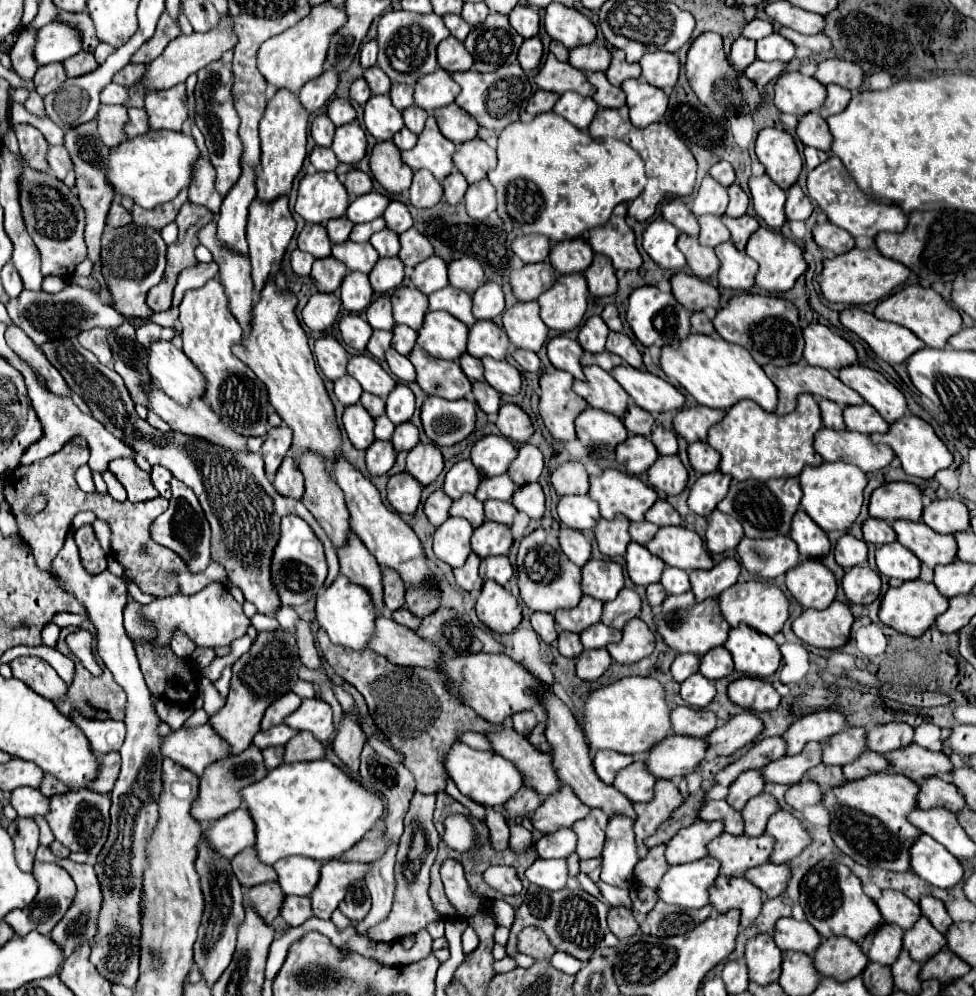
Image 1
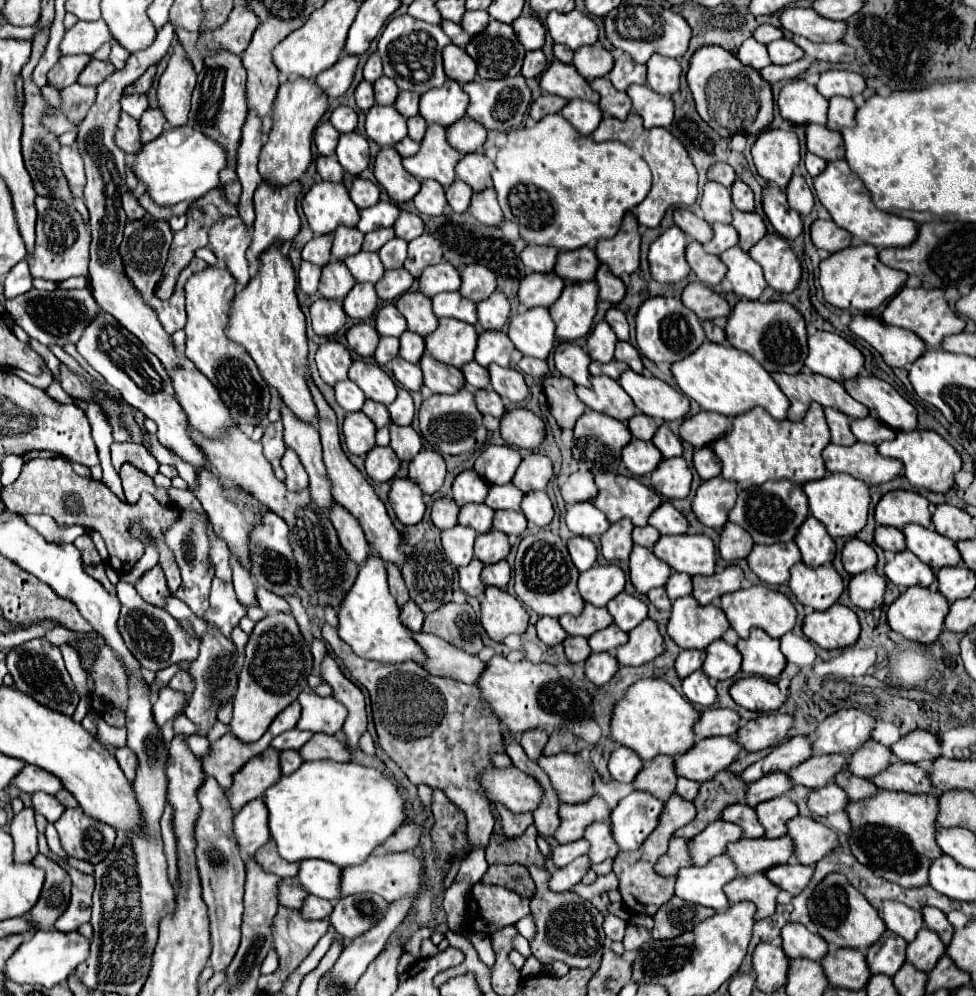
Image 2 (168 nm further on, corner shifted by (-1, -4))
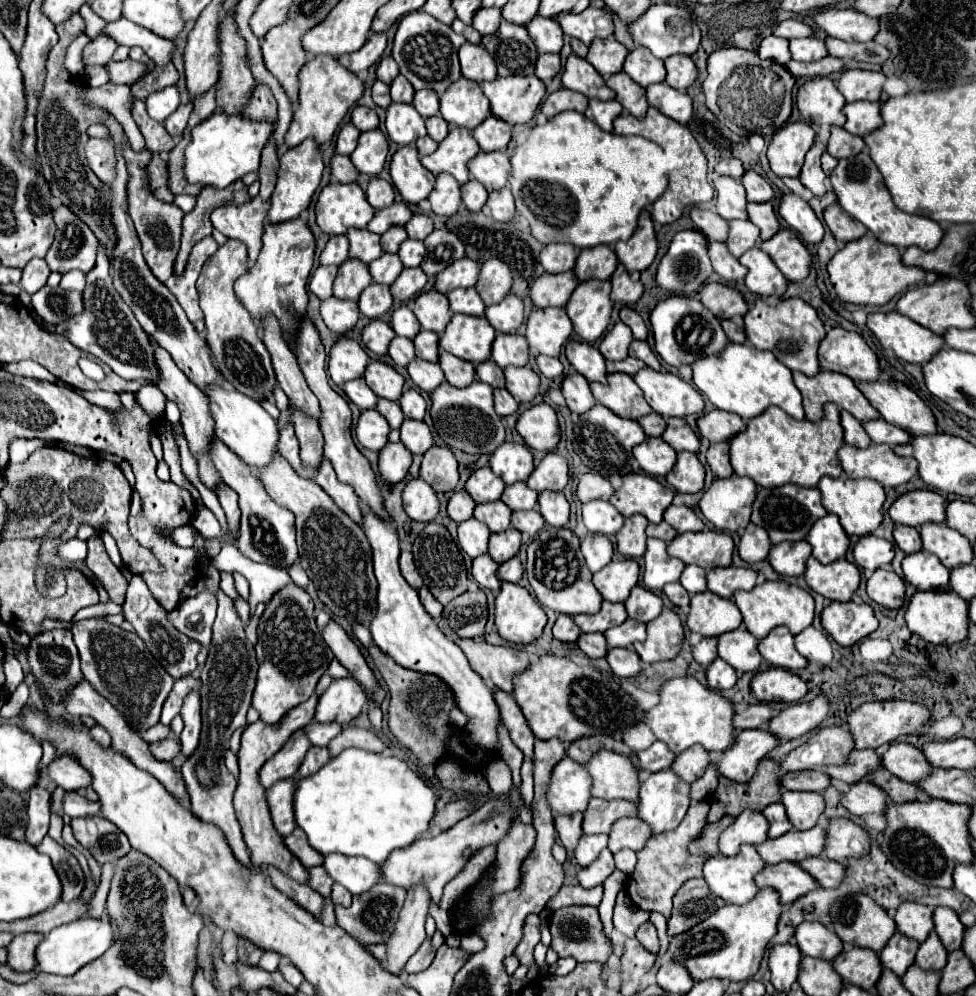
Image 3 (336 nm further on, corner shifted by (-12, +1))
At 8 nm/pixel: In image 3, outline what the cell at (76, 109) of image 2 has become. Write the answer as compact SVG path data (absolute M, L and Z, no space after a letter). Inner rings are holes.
M94 66L94 68L86 68L86 82L88 86L96 88L108 82L108 70L106 66Z

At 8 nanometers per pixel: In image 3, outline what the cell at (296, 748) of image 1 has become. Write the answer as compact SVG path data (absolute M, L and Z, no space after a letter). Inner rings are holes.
M346 726L340 736L336 736L330 744L328 750L332 756L338 756L346 748L362 748L370 752L386 752L388 744L372 730L356 728L356 726Z

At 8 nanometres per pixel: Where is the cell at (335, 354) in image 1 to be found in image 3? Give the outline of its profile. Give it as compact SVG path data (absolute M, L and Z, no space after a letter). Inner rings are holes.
M340 338L332 346L328 358L330 358L328 360L328 374L338 386L342 386L344 382L362 378L366 364L370 362L368 354L352 338Z

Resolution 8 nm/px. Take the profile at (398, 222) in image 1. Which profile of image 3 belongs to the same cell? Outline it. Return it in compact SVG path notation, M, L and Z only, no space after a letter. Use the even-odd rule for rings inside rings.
M414 214L404 228L408 232L408 238L424 240L434 230L434 224L432 224L430 216L426 216L426 214Z

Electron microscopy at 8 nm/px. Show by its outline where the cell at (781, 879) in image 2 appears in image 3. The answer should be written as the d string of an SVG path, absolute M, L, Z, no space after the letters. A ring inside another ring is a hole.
M820 856L802 860L802 862L798 862L798 866L802 866L806 872L810 872L822 888L838 888L848 874L848 868L844 864L832 862L828 858L824 860Z

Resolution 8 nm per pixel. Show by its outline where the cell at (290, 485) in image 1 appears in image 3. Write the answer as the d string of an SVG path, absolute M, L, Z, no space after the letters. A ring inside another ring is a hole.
M292 412L292 422L296 428L296 436L300 440L300 456L304 464L318 466L324 454L324 448L322 448L324 440L316 420L308 420L306 416L300 416L300 412Z

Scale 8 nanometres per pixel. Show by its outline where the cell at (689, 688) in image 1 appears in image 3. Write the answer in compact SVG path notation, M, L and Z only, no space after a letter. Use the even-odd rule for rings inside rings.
M716 658L706 670L706 678L708 678L710 688L728 690L728 688L732 688L736 684L736 670L728 662Z

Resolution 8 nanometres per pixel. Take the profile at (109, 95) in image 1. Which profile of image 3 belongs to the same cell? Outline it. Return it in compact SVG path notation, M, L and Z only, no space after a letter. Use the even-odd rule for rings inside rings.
M168 86L160 92L150 94L146 98L146 106L148 106L150 118L154 118L158 122L164 122L180 106L180 92L178 92L176 86Z

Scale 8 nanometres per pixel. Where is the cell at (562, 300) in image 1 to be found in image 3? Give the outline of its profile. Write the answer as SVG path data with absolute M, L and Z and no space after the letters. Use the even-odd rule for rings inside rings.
M608 280L580 282L566 304L566 312L574 324L574 332L582 340L598 340L606 332L612 316Z

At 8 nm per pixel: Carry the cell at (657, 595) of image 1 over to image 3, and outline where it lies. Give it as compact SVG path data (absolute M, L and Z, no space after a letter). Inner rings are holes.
M678 582L666 584L666 586L664 586L664 594L670 598L672 604L676 604L676 606L680 606L680 608L688 608L688 604L690 604L690 594L688 594Z

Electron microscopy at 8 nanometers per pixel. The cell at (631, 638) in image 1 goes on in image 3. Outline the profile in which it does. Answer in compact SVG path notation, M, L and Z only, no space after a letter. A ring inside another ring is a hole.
M662 610L662 614L648 622L648 638L646 642L636 642L634 648L640 654L642 662L654 664L662 660L672 660L684 640L684 628L676 612L672 610Z

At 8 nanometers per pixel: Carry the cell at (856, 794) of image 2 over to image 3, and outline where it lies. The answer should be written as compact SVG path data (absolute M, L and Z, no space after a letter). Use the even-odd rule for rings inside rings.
M880 768L874 774L870 774L870 780L872 780L872 784L878 784L882 790L886 790L894 804L916 802L922 798L920 788L916 788L916 784L908 784L908 782L892 776L892 772L888 772L886 768Z

